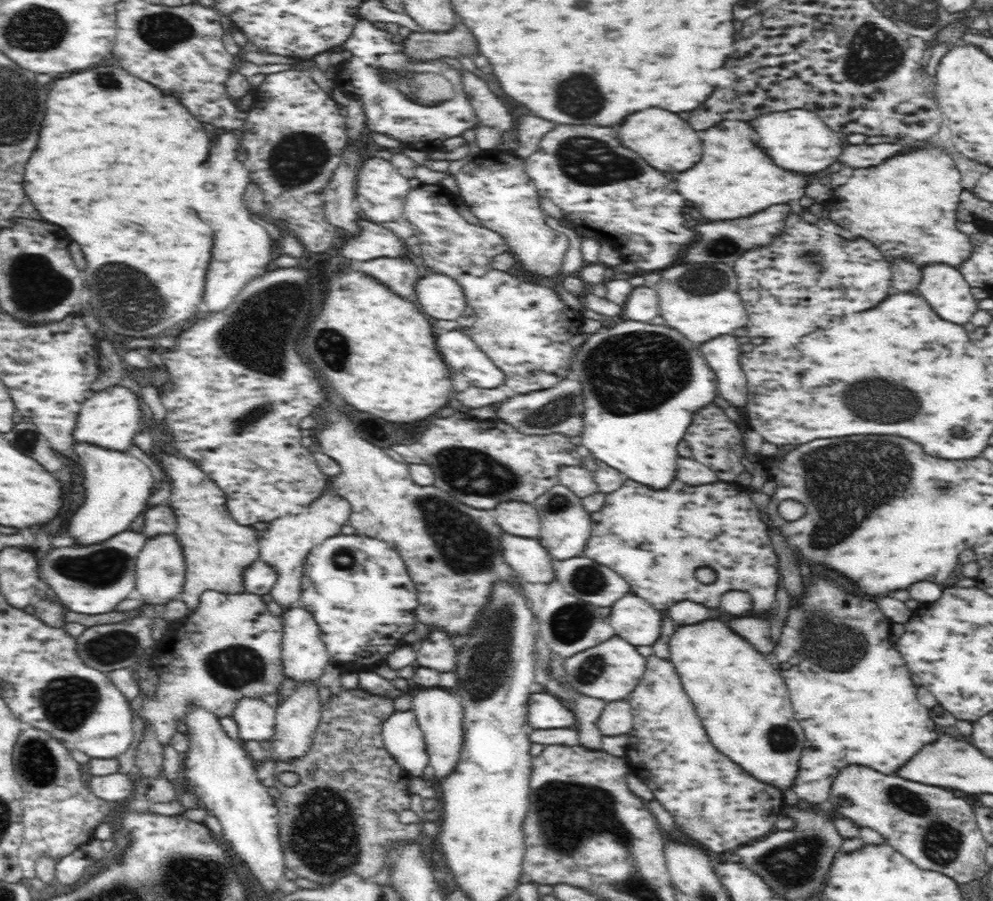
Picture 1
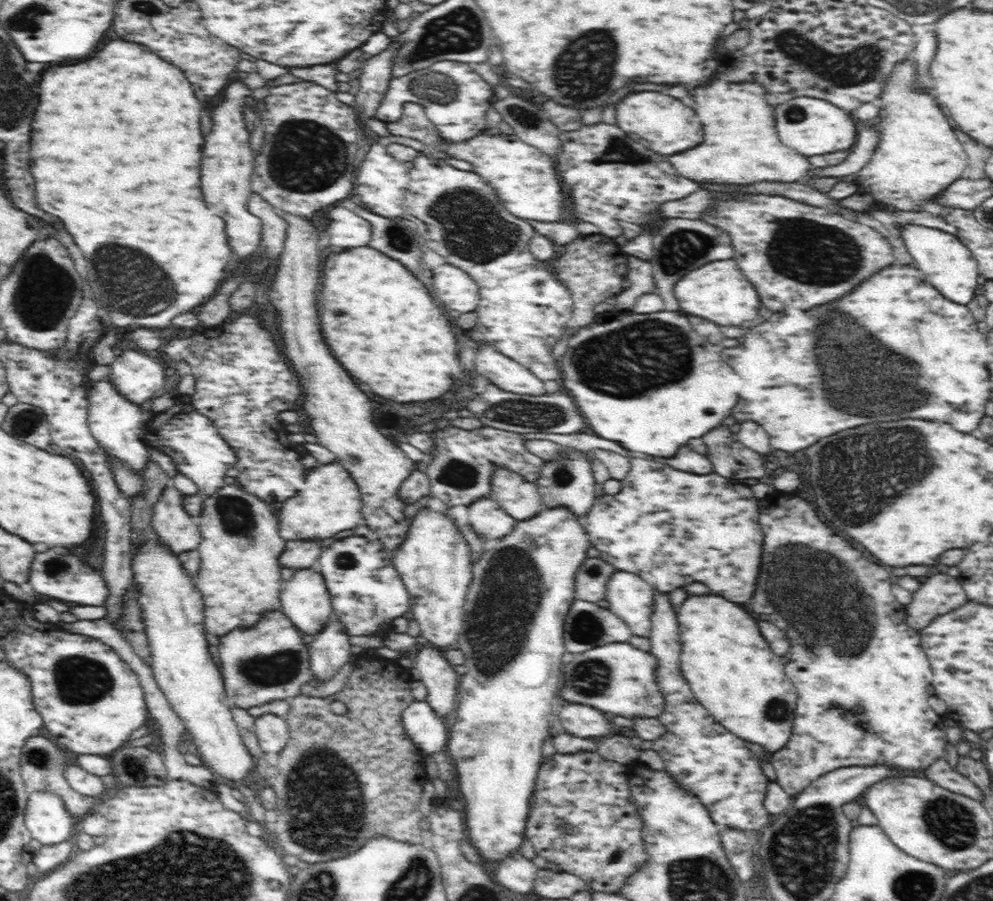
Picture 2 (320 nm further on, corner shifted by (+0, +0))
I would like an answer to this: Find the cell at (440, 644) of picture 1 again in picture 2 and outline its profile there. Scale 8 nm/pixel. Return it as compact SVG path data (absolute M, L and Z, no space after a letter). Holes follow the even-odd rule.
M428 507L417 514L411 529L406 533L406 538L400 549L391 555L393 565L396 567L398 574L404 581L408 594L410 595L411 611L414 619L421 628L421 635L430 642L431 648L442 651L453 648L463 633L463 606L466 604L466 594L468 586L473 579L473 564L470 557L470 546L466 538L462 536L453 517L443 517L442 512L432 510Z

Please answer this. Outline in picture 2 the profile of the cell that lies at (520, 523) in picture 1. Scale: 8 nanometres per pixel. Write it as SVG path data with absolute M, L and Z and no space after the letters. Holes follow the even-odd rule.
M506 468L494 472L489 497L516 521L528 521L544 510L537 485Z

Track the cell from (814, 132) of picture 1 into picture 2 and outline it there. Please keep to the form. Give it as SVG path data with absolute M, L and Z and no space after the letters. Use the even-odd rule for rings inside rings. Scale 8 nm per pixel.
M798 97L798 100L778 104L774 110L776 110L776 128L780 134L780 140L804 156L849 151L856 140L857 130L850 114L835 108L828 101Z

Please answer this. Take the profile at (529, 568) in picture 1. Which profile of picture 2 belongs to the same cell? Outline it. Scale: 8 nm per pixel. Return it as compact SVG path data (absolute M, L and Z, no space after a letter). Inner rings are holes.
M489 496L472 505L449 507L448 515L456 520L458 526L470 524L474 532L484 540L506 537L516 524L516 520Z

